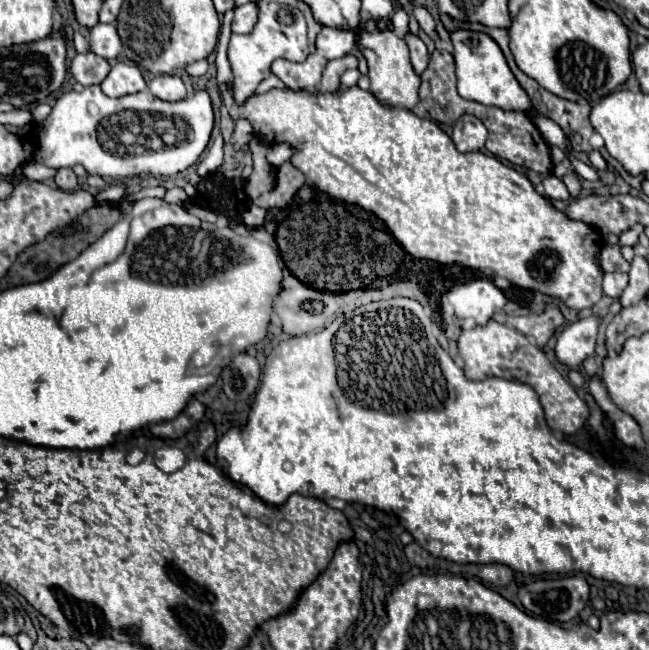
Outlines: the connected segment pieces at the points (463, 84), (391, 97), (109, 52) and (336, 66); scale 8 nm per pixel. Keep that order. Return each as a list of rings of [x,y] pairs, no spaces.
[[[454,30],[450,34],[454,44],[454,62],[456,62],[456,80],[458,94],[464,100],[474,100],[486,106],[498,106],[504,110],[520,110],[530,116],[530,98],[514,78],[512,70],[506,64],[506,58],[500,46],[484,32],[472,30]]]
[[[358,30],[360,36],[360,50],[368,60],[370,68],[370,92],[376,96],[376,100],[384,106],[394,106],[394,108],[406,108],[414,110],[414,106],[420,102],[418,98],[418,88],[420,88],[420,76],[414,72],[408,56],[408,46],[402,38],[398,38],[394,32],[384,30],[384,32],[362,32]]]
[[[98,24],[90,30],[90,50],[106,60],[114,60],[122,54],[122,42],[114,24]]]
[[[344,56],[338,60],[328,62],[324,74],[322,74],[322,86],[316,92],[334,92],[340,86],[340,76],[344,70],[348,68],[356,68],[358,66],[358,58],[356,56]]]

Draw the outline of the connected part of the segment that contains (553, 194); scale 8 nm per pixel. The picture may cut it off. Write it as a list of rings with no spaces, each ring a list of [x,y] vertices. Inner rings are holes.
[[[550,174],[548,178],[542,180],[542,184],[544,184],[544,190],[546,190],[546,194],[548,194],[550,198],[562,198],[562,200],[568,198],[568,190],[566,190],[564,182],[562,182],[558,176]]]

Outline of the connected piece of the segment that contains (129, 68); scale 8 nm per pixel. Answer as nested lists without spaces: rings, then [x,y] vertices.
[[[118,62],[116,66],[112,66],[110,74],[100,84],[100,88],[106,96],[120,98],[120,96],[128,96],[128,94],[146,90],[146,82],[142,80],[142,72],[136,64]]]

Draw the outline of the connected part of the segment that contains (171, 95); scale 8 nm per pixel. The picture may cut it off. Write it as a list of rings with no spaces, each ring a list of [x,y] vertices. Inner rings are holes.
[[[160,74],[160,76],[156,76],[156,78],[148,84],[148,90],[150,90],[156,98],[166,100],[166,102],[174,102],[174,100],[186,98],[186,86],[184,86],[184,82],[180,80],[180,76],[176,76],[176,74]]]

